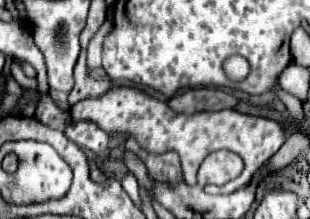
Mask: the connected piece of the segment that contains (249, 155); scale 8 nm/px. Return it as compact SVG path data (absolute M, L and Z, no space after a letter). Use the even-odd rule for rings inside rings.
M112 87L100 97L90 97L82 99L76 105L72 105L70 111L72 117L78 117L80 121L88 121L98 125L102 131L106 131L110 137L118 135L128 135L138 141L142 149L148 153L166 153L174 149L180 155L182 161L182 171L184 171L184 181L188 185L196 185L196 171L204 157L208 153L218 151L218 149L228 149L238 153L244 163L246 171L242 171L240 177L234 181L218 187L218 185L206 185L206 193L234 193L236 189L244 187L252 175L282 147L286 141L286 133L280 127L280 123L266 119L266 117L252 117L244 115L236 109L222 109L222 111L202 111L194 115L184 115L176 113L168 107L168 103L154 99L152 95L136 89L136 87Z

